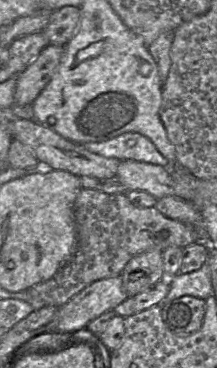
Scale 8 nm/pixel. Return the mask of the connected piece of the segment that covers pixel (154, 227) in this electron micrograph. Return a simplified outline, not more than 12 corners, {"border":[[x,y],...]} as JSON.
{"border":[[82,188],[77,248],[28,291],[61,307],[136,255],[200,241],[126,194]]}

